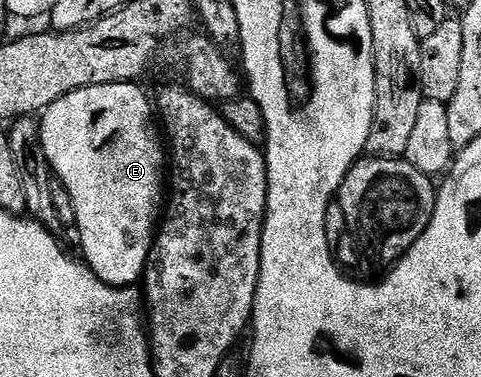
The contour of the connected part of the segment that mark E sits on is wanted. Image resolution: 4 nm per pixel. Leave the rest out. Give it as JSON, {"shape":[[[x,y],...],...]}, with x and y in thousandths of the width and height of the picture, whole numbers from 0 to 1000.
{"shape":[[[249,215],[247,220],[239,220],[237,225],[191,225],[189,231],[173,231],[164,241],[156,241],[154,247],[141,247],[139,252],[131,252],[123,260],[114,273],[106,273],[100,289],[94,292],[89,308],[83,313],[81,329],[85,337],[85,366],[89,369],[89,401],[98,411],[98,422],[102,424],[102,446],[110,451],[116,477],[127,480],[139,496],[139,507],[148,517],[148,528],[156,538],[156,570],[160,573],[160,594],[156,599],[158,615],[168,615],[168,660],[177,671],[185,671],[185,682],[181,679],[181,700],[187,714],[193,716],[195,724],[202,727],[204,740],[208,740],[214,751],[222,751],[225,756],[241,756],[245,761],[277,761],[287,753],[301,732],[301,703],[310,692],[310,668],[318,660],[318,642],[322,637],[322,586],[318,597],[318,573],[326,565],[326,541],[337,541],[339,533],[339,501],[335,512],[335,477],[345,477],[347,469],[347,406],[339,393],[339,363],[331,350],[328,324],[322,318],[322,289],[314,276],[314,257],[308,257],[306,249],[299,247],[297,239],[291,236],[291,223],[270,220],[266,215]]]}

